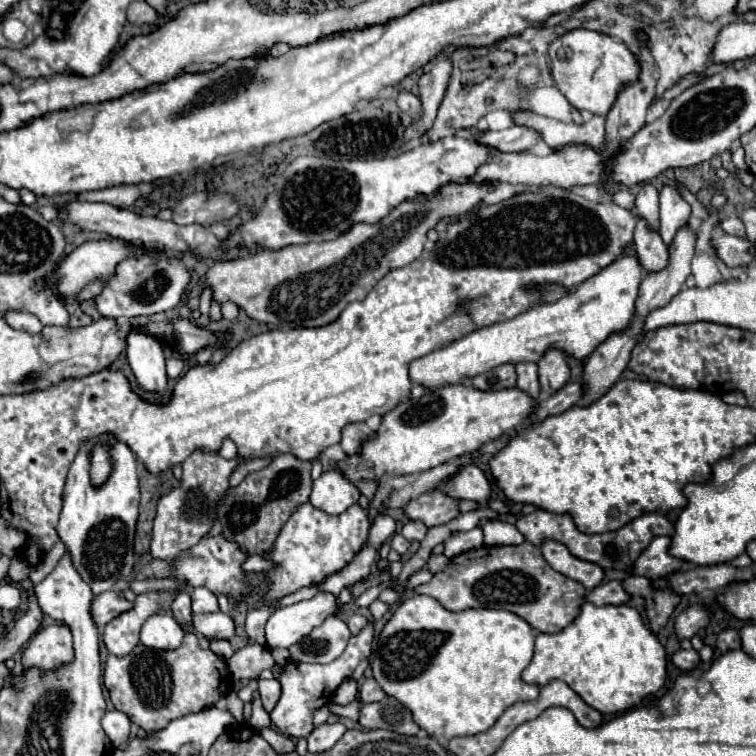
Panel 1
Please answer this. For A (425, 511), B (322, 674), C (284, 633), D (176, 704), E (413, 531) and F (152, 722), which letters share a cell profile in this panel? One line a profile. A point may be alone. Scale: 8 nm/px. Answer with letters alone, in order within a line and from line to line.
A
B
C
D F
E

